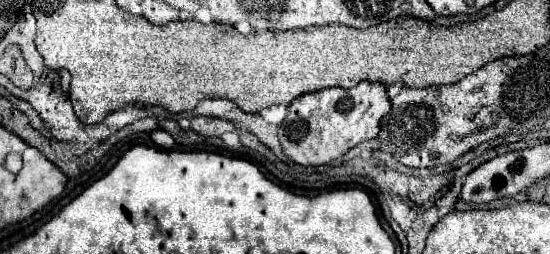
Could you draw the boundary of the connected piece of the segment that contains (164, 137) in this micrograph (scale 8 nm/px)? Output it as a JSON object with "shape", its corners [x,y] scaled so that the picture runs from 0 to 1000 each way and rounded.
{"shape":[[[293,508],[280,516],[275,528],[275,543],[285,575],[296,587],[307,591],[318,571],[315,539],[305,520]]]}

